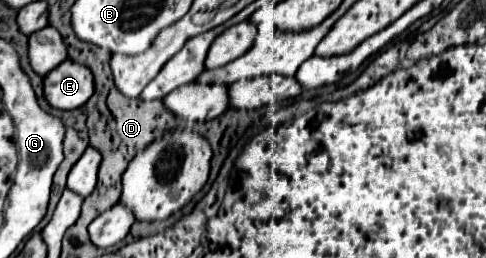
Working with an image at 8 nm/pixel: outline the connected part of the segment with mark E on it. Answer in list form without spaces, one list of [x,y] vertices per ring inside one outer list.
[[[65,59],[45,75],[45,97],[57,109],[77,109],[93,95],[93,75],[85,65]]]

